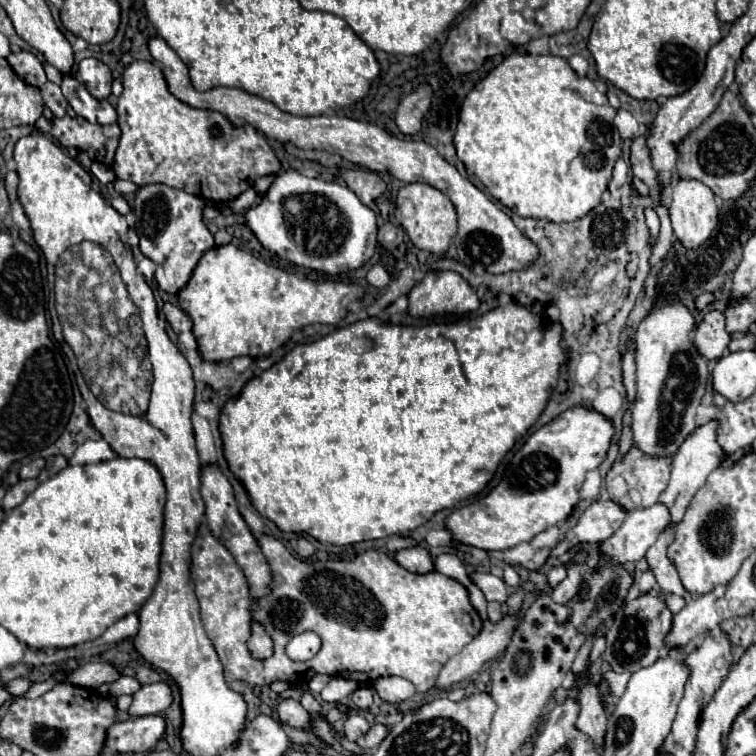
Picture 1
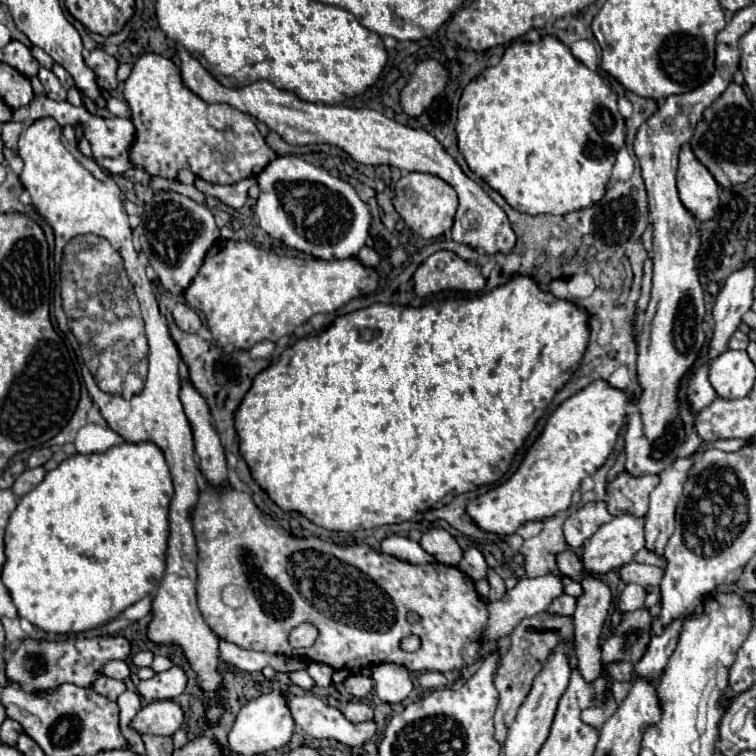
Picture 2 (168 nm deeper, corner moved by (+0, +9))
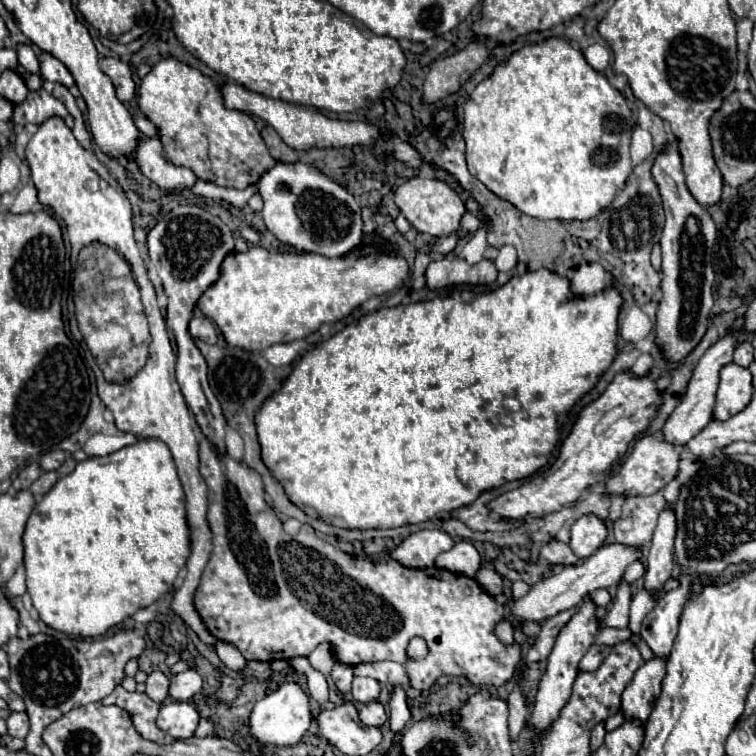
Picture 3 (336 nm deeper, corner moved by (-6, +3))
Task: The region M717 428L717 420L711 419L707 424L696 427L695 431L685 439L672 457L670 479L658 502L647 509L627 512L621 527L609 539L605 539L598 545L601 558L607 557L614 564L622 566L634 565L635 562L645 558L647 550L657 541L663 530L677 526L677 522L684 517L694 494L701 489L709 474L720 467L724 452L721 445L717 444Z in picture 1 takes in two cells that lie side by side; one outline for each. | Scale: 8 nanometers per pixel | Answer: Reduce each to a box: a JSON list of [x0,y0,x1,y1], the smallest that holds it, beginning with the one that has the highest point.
[[658,419,724,528],[598,502,669,566]]

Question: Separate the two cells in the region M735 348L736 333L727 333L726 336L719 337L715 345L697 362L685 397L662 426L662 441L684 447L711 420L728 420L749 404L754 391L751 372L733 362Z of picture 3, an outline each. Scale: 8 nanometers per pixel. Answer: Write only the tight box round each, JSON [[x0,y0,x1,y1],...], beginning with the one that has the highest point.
[[662,333,736,447],[713,362,754,421]]

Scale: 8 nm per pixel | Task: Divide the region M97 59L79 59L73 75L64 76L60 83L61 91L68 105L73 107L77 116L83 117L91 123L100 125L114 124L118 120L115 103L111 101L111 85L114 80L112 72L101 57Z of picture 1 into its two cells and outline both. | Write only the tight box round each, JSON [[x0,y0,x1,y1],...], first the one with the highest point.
[[74,57,112,99],[60,74,118,125]]

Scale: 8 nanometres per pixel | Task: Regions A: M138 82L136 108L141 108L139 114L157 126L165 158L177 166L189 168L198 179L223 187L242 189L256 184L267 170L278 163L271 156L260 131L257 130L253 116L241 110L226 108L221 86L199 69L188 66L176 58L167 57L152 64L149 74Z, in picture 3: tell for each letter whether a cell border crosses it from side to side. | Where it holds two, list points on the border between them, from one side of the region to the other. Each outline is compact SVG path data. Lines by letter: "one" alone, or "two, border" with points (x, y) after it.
A: one

